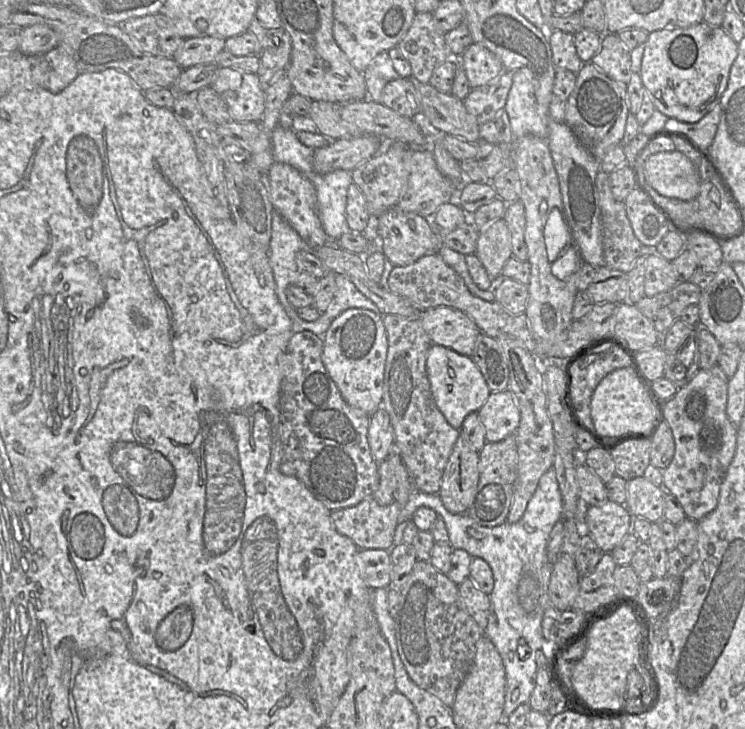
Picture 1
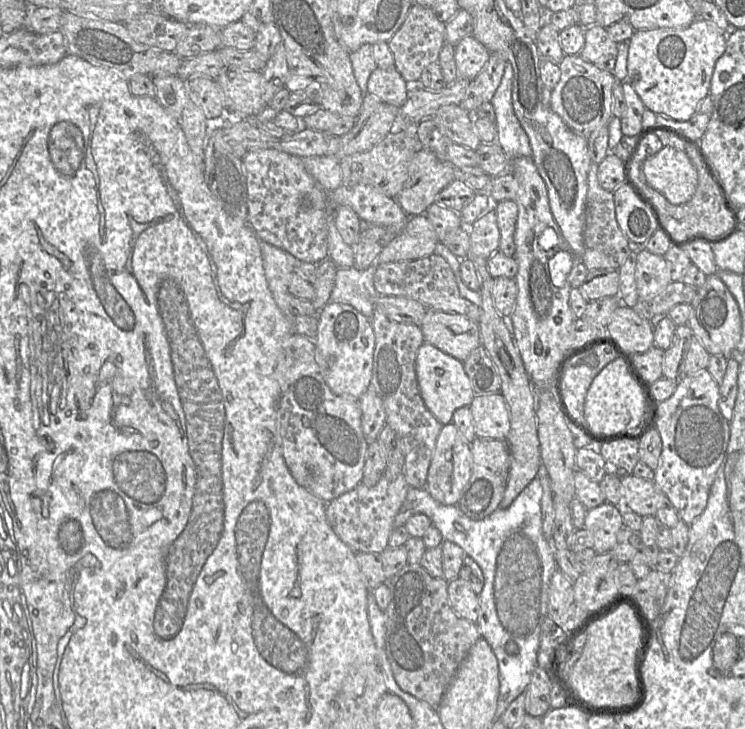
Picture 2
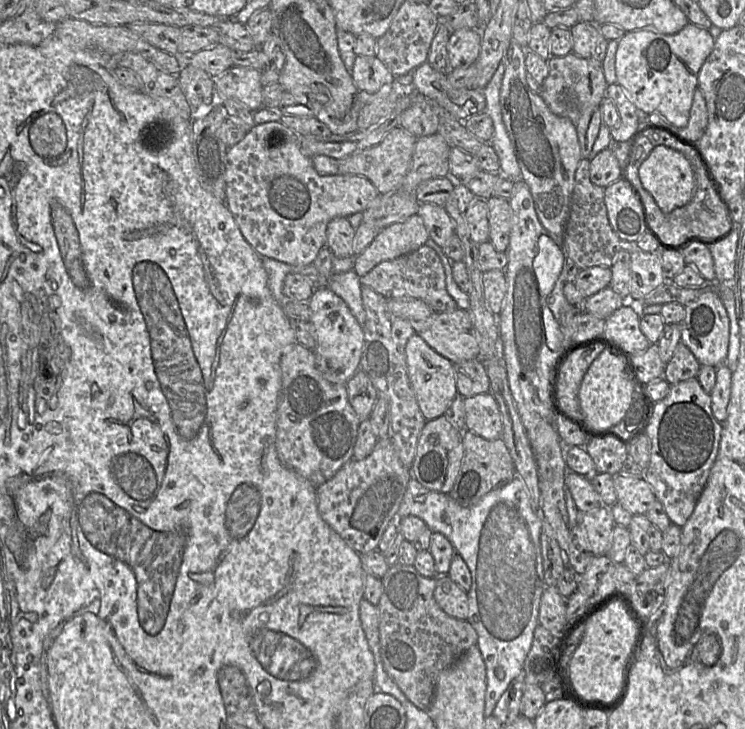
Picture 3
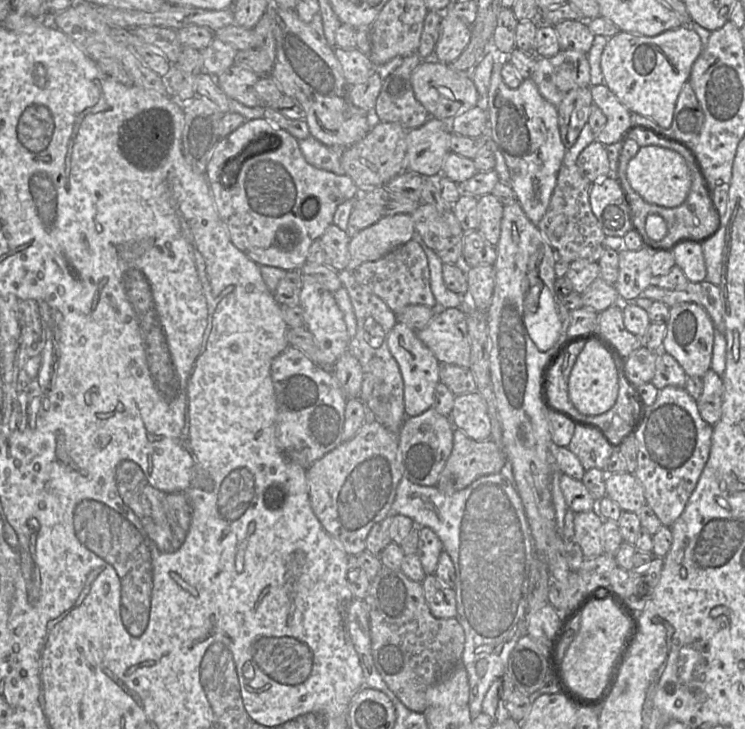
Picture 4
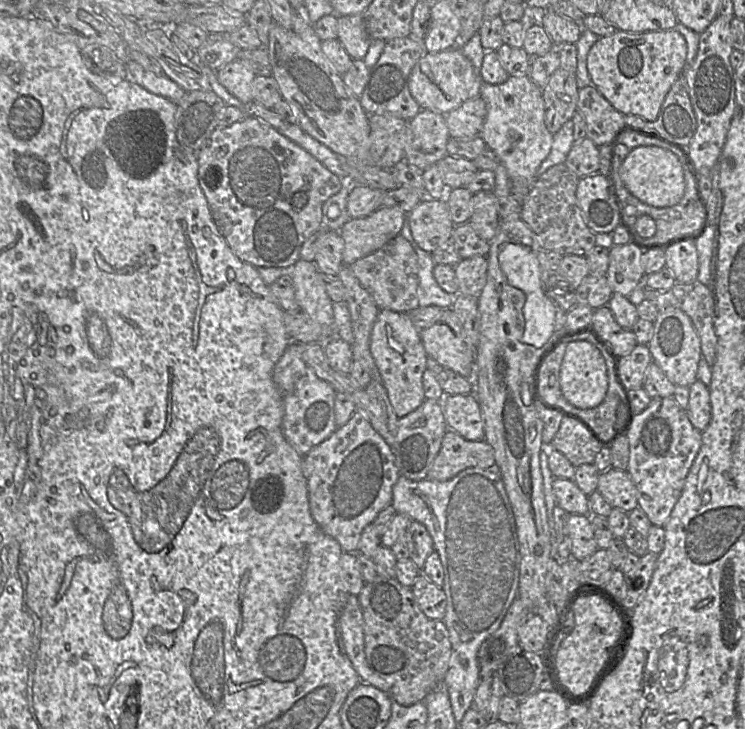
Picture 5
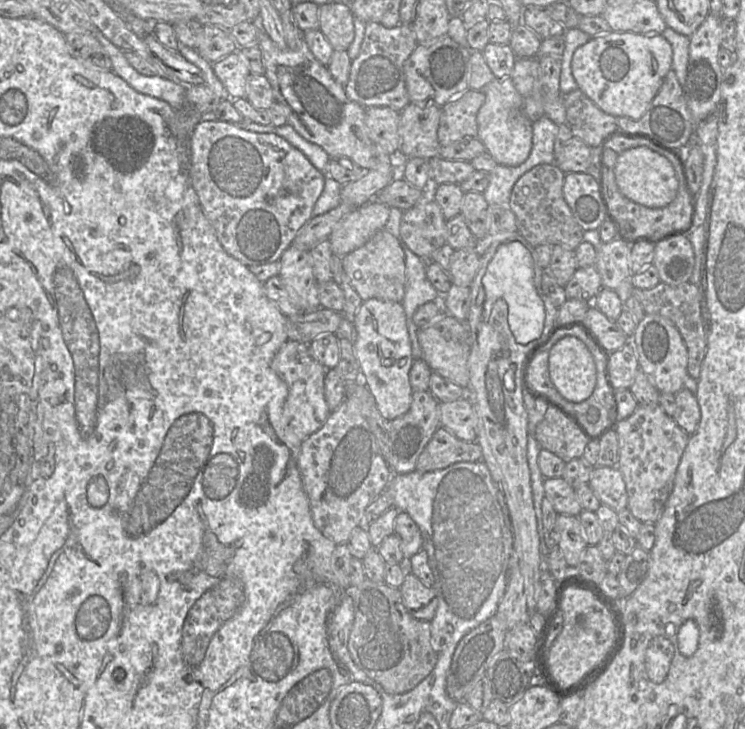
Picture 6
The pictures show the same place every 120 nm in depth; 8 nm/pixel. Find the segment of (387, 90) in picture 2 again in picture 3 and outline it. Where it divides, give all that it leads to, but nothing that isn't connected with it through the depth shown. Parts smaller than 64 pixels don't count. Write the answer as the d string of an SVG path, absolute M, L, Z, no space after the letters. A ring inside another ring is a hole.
M357 56L350 75L358 91L369 93L392 84L395 78L376 56Z

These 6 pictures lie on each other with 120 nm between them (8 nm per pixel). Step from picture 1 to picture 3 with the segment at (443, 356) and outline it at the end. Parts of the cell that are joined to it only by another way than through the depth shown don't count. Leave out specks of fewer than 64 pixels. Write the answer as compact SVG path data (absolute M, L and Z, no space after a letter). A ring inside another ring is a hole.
M417 333L407 341L405 354L410 384L423 416L427 421L442 416L452 400L459 395L455 364L433 350Z

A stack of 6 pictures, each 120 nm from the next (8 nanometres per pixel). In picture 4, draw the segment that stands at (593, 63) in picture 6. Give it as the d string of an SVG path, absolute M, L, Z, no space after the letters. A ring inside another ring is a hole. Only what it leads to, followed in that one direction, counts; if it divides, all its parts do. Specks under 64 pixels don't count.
M680 26L654 37L619 32L608 39L601 54L604 84L631 113L649 117L662 128L669 128L677 97L702 51L701 38L687 27Z

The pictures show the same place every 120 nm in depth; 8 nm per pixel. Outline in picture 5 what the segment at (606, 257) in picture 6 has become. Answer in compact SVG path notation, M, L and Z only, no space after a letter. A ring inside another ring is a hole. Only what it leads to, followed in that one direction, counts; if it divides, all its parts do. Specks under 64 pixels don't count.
M633 242L614 245L609 249L606 277L614 293L627 296L643 285L643 277L646 275L641 264L643 249Z

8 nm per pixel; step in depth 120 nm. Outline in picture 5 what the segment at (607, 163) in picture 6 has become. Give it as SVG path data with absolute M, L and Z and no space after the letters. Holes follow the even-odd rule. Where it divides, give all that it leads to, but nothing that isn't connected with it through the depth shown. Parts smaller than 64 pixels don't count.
M622 143L619 144L615 149L612 164L613 191L620 210L621 224L624 224L628 228L636 244L642 248L667 246L674 241L685 238L695 239L701 234L705 227L707 213L700 198L697 177L692 171L690 163L686 163L683 154L675 147L668 144L667 146L663 146L663 149L673 152L682 164L685 179L685 192L680 202L674 206L653 207L643 203L632 195L620 178L620 167L627 155L632 151L632 148L633 147L627 147Z

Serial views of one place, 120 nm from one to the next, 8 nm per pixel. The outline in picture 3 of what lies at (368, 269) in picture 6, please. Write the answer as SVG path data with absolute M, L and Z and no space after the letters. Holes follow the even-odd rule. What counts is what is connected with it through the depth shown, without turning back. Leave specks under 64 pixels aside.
M423 245L417 250L383 261L360 277L361 284L373 289L386 299L411 297L420 299L436 313L458 309L457 303L446 289L446 277L443 265L437 253Z

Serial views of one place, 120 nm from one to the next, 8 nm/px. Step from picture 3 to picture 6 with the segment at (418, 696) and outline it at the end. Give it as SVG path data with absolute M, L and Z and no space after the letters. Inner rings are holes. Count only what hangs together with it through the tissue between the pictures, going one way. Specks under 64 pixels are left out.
M364 580L364 582L361 583L359 586L349 588L347 590L347 594L352 597L354 605L354 622L348 641L348 650L355 665L364 673L366 673L371 679L380 684L383 689L389 694L398 695L413 690L432 672L438 661L438 654L433 649L431 643L430 622L414 618L403 603L400 590L398 588L389 586L384 581L376 583L369 580Z

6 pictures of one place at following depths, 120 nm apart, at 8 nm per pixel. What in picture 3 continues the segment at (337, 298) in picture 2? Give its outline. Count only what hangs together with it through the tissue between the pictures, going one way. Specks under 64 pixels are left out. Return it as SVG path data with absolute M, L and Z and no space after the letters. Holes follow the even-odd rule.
M352 269L344 273L333 273L328 280L327 287L347 304L363 328L365 310L361 294L362 284L356 272Z

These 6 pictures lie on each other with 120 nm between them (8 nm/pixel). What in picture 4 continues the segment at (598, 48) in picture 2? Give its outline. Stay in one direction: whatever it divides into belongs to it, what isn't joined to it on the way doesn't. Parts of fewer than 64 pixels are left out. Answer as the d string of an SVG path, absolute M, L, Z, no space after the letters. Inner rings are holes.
M566 20L554 26L561 50L572 50L587 54L595 35L589 30L587 21Z

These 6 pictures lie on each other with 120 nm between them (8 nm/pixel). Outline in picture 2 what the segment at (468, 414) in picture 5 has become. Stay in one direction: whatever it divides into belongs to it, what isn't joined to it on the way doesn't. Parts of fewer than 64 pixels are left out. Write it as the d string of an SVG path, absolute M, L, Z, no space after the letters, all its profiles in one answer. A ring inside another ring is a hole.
M502 393L476 395L469 405L475 434L480 438L506 439L510 416Z

